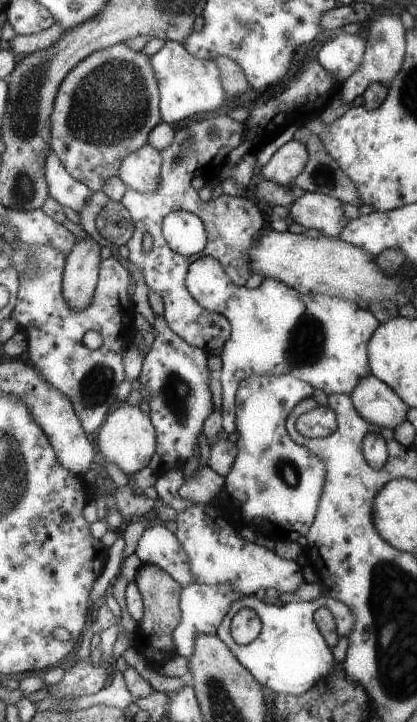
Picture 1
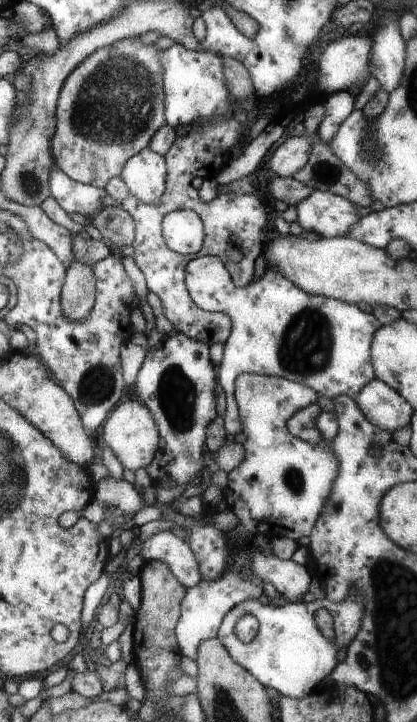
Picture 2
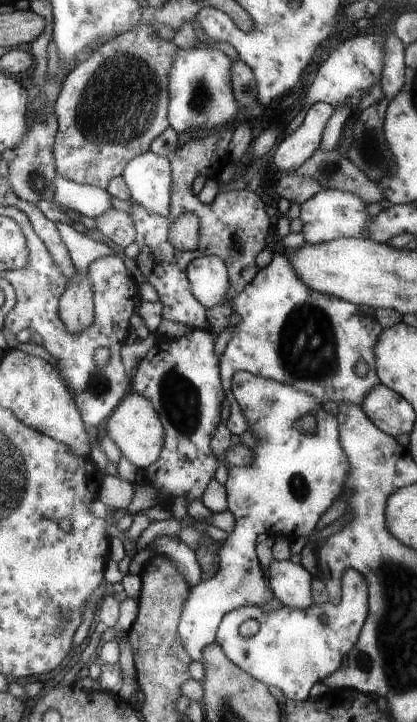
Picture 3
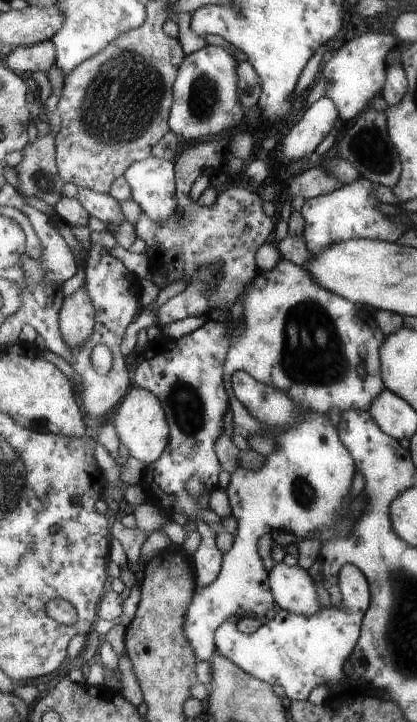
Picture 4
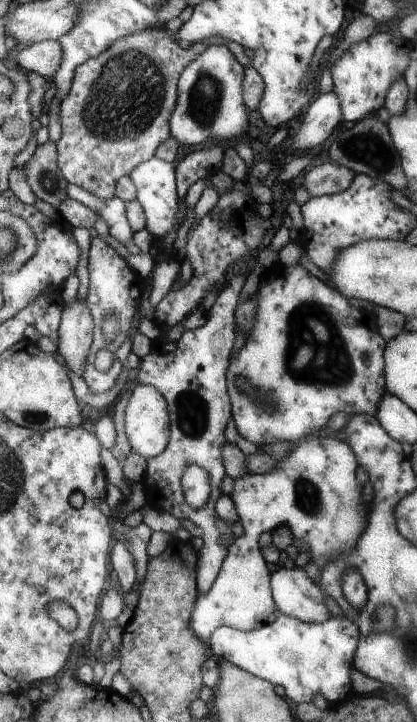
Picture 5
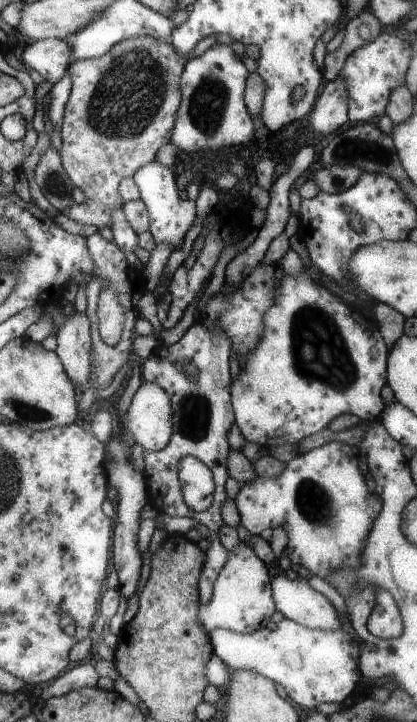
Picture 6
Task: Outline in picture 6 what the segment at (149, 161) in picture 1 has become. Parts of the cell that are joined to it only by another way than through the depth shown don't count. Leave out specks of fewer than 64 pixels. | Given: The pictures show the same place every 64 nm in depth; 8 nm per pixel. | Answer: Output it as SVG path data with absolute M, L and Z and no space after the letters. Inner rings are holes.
M157 160L153 164L143 166L133 178L137 180L137 184L143 192L141 200L145 200L145 204L151 210L151 218L153 218L151 234L153 234L155 242L169 244L169 246L173 246L173 252L177 252L179 244L183 244L187 232L193 228L193 224L197 220L197 214L199 214L197 204L193 200L187 200L185 194L181 194L181 186L175 178L175 172Z

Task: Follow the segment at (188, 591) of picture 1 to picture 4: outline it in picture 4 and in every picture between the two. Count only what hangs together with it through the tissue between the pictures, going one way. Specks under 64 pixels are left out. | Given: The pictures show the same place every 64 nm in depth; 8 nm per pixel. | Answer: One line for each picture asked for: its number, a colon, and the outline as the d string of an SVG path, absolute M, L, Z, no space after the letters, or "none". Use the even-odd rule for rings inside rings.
2: M237 550L237 558L233 558L233 570L229 570L229 574L223 574L221 578L217 578L213 582L203 580L195 588L187 590L187 594L183 598L183 616L177 626L177 640L181 644L181 654L195 662L203 640L219 638L219 632L221 632L221 626L223 626L227 614L241 602L245 602L249 598L259 598L263 594L271 594L271 590L259 578L255 578L255 574L251 570L251 558L247 558L247 552Z
3: M237 372L233 388L257 440L253 448L257 458L251 466L231 468L231 478L225 488L229 510L237 516L237 530L219 548L221 566L215 578L195 586L183 610L179 634L195 662L201 662L205 648L217 642L219 628L229 612L245 606L261 608L263 602L275 598L269 574L263 572L255 556L259 534L265 532L273 538L285 536L289 540L311 534L325 510L343 494L349 474L349 462L339 442L339 422L323 410L315 396L253 372ZM305 416L317 416L315 432L297 428L297 422Z
4: M237 372L233 376L233 388L257 422L261 420L265 424L269 430L267 434L275 438L277 450L267 456L267 464L257 472L239 468L227 490L231 514L239 522L239 534L233 540L233 548L225 554L219 578L209 588L197 586L185 622L185 634L201 662L213 658L221 624L235 620L235 616L243 616L243 620L239 620L241 630L247 634L257 632L267 622L267 612L277 602L273 598L269 574L259 558L259 538L263 534L287 530L301 536L301 540L315 534L321 544L325 544L331 538L345 538L353 530L353 524L343 520L343 514L347 514L349 508L351 480L357 468L353 456L339 438L339 430L331 426L329 416L309 412L287 392L259 382L249 372Z

